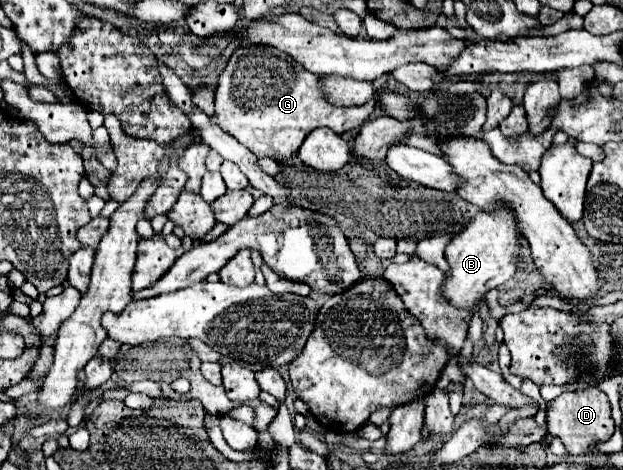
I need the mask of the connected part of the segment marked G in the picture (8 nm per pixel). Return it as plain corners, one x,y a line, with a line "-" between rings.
239,46
235,52
233,52
233,56
229,58
229,62
227,62
227,68
223,70
223,74
221,74
221,78
219,78
219,86
217,86
217,92
215,92
215,118
211,118
215,124
219,124
225,132
229,132
233,138
237,138
243,146
247,146
257,158
263,158
263,156
269,156
269,158
275,158
275,160
289,160
291,156
293,156
293,152
297,152
299,150
299,146
301,146
301,142
305,140
305,136
311,132
311,130
315,130
315,128
319,128
319,126
327,126
327,128
331,128
333,132
337,132
337,134
343,134
343,132
349,132
349,130
355,130
355,128
361,128
361,124
365,122
365,120
369,120
373,114
377,114
379,112
379,104
377,104
377,100
373,98
373,100
369,100
369,102
365,102
365,104
361,104
361,106
333,106
327,98
325,98
325,92
321,90
321,78
317,76
317,74
313,74
313,72
309,72
309,70
305,70
299,62
293,62
293,58
289,58
287,54
281,54
279,50
273,50
273,46
269,48
269,46

